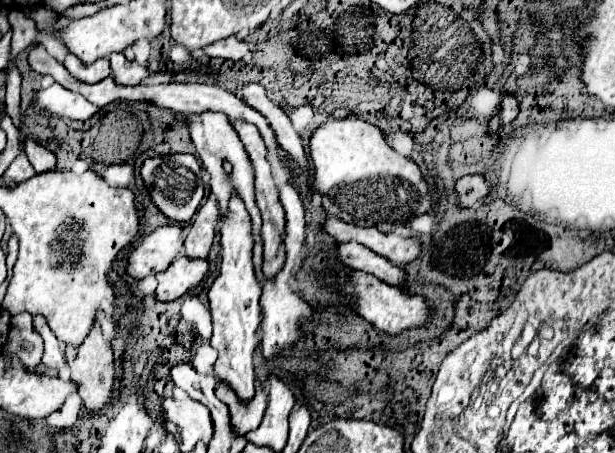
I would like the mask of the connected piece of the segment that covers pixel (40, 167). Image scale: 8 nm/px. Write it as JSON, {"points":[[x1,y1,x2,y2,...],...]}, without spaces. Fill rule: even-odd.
{"points":[[27,138,27,158,37,172,49,172,57,164,55,154,47,146,35,142,33,138]]}

